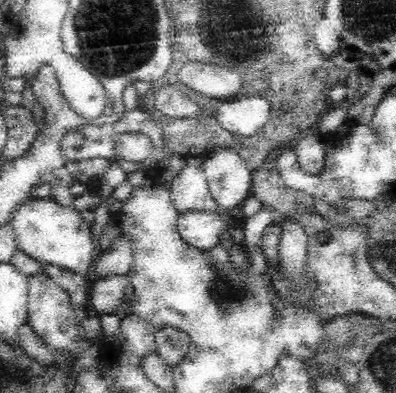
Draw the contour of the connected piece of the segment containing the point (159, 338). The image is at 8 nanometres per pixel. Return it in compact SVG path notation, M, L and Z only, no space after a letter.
M163 327L154 334L157 353L168 366L176 366L192 348L191 338L173 327Z

